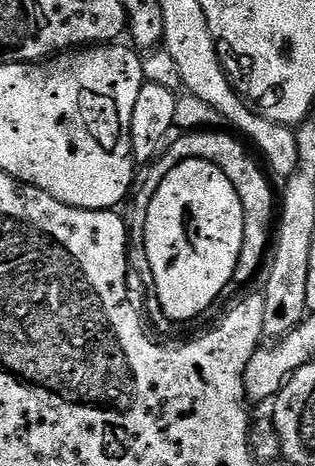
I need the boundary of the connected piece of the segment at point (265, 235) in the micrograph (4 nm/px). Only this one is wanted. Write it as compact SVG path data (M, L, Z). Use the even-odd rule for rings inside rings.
M229 130L185 132L173 145L170 143L146 167L150 167L146 172L138 171L136 173L133 187L127 197L129 278L133 282L138 280L143 291L152 293L155 288L155 278L151 274L151 258L148 250L145 249L145 224L149 222L151 198L157 196L159 186L167 178L167 174L171 174L171 170L175 170L175 166L179 166L179 162L184 160L209 160L213 164L218 164L223 172L231 178L231 184L235 186L239 200L243 202L243 238L245 241L243 250L239 250L239 262L235 266L233 284L239 286L239 284L247 283L260 270L261 263L263 263L262 268L266 263L267 253L271 248L271 237L275 232L275 192L273 196L273 188L269 185L268 180L270 177L267 175L266 169L259 163L258 157L232 131L229 131L230 133L225 131ZM256 159L259 165L257 165Z

